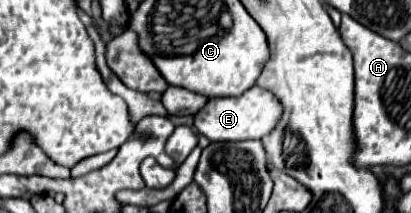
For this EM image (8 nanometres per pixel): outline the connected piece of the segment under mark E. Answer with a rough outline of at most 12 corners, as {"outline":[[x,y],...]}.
{"outline":[[251,87],[209,99],[195,127],[209,141],[269,135],[283,115],[273,93]]}

